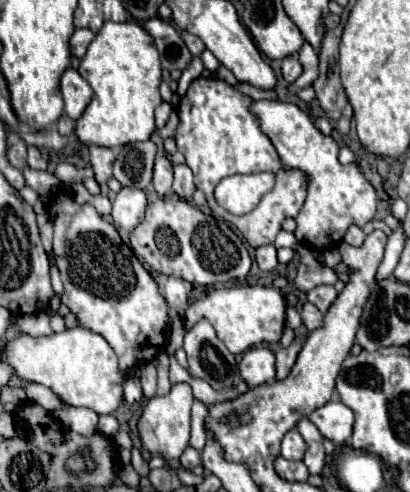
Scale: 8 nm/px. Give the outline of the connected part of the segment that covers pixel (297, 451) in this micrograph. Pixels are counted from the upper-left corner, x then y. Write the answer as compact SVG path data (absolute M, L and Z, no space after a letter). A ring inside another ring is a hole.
M289 430L281 440L281 456L287 460L301 460L305 454L305 442L297 430Z

